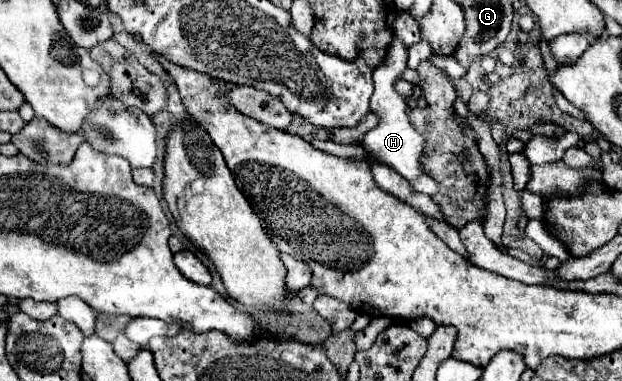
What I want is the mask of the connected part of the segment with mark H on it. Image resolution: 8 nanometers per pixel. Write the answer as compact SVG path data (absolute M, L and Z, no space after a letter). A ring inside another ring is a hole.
M394 37L386 61L374 69L374 93L370 97L370 111L378 115L378 125L370 129L364 135L362 147L370 157L386 163L394 171L398 171L404 179L414 181L418 175L422 175L420 167L420 155L424 151L424 139L422 135L408 123L408 105L406 101L394 91L394 83L400 79L400 73L406 69L406 57L408 57L408 47L402 43L402 39Z

